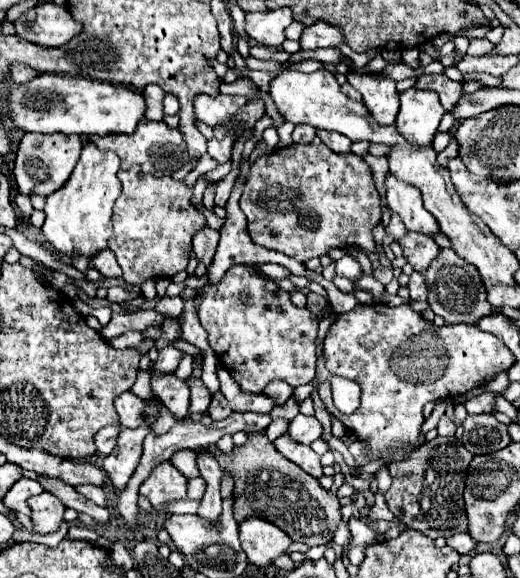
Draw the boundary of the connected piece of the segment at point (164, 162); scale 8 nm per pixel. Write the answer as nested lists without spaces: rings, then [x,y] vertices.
[[[144,121],[138,125],[134,135],[108,135],[108,137],[88,135],[84,139],[88,143],[94,143],[100,151],[114,151],[120,157],[120,161],[122,161],[120,169],[124,169],[124,171],[128,171],[134,165],[140,165],[142,169],[148,165],[148,169],[152,167],[152,175],[164,177],[164,175],[172,175],[188,161],[186,143],[184,143],[180,131],[168,129],[168,125],[164,121]]]

